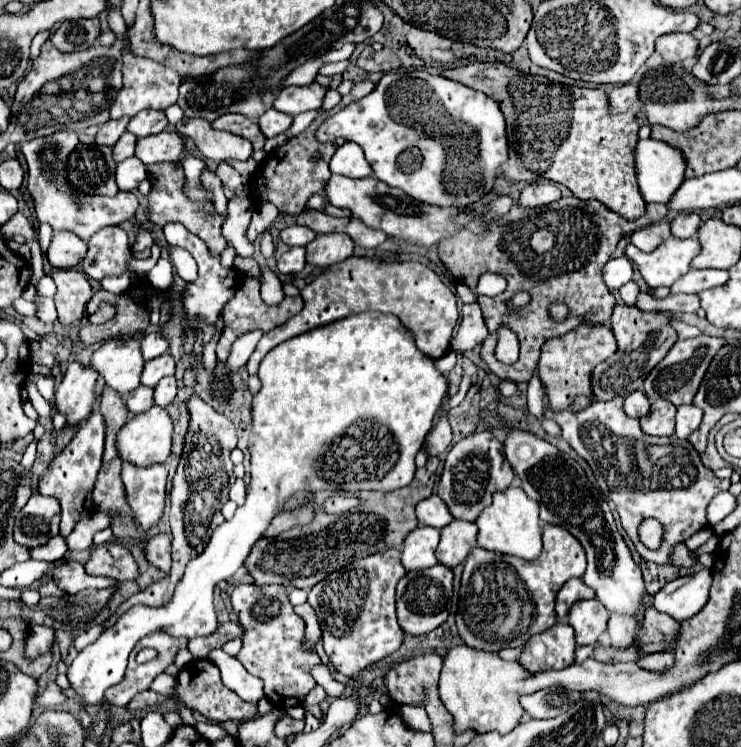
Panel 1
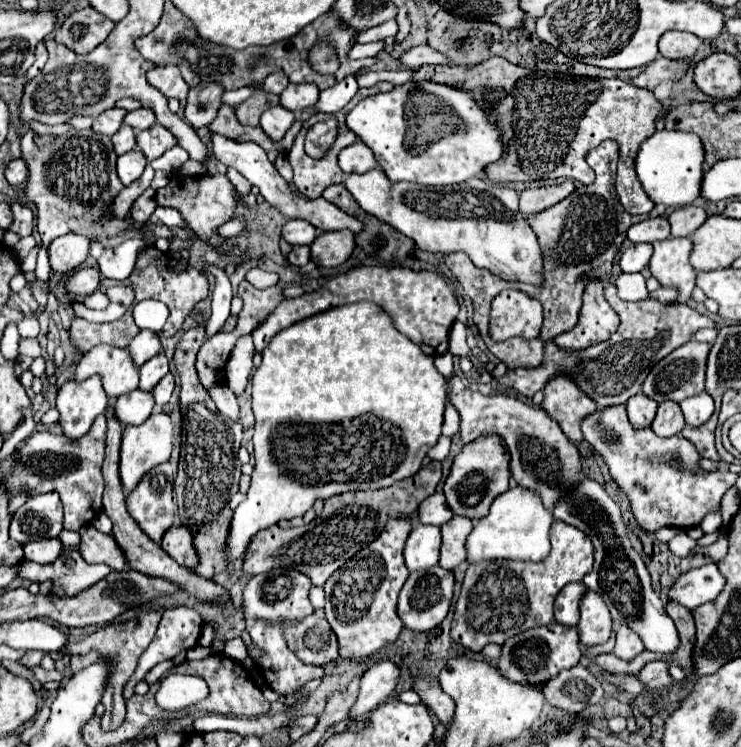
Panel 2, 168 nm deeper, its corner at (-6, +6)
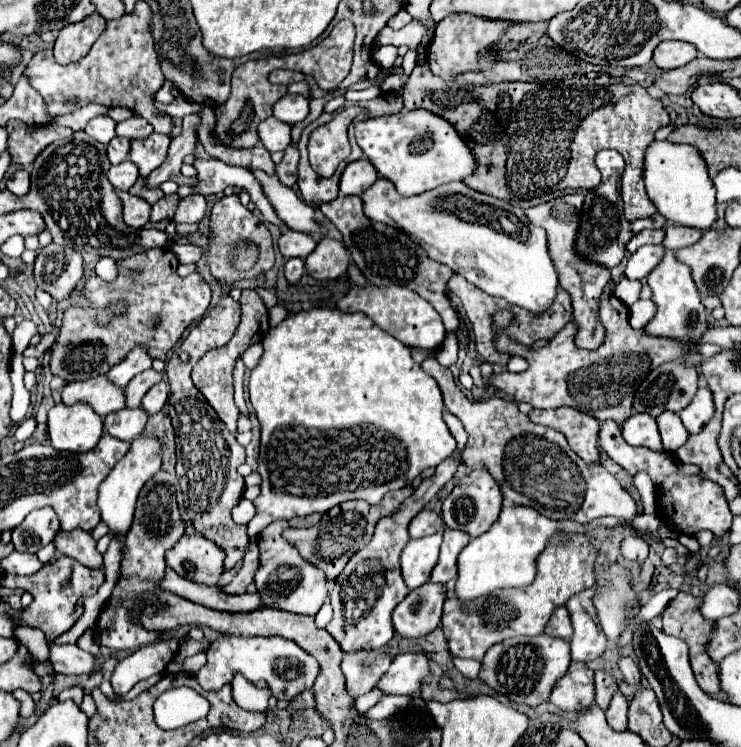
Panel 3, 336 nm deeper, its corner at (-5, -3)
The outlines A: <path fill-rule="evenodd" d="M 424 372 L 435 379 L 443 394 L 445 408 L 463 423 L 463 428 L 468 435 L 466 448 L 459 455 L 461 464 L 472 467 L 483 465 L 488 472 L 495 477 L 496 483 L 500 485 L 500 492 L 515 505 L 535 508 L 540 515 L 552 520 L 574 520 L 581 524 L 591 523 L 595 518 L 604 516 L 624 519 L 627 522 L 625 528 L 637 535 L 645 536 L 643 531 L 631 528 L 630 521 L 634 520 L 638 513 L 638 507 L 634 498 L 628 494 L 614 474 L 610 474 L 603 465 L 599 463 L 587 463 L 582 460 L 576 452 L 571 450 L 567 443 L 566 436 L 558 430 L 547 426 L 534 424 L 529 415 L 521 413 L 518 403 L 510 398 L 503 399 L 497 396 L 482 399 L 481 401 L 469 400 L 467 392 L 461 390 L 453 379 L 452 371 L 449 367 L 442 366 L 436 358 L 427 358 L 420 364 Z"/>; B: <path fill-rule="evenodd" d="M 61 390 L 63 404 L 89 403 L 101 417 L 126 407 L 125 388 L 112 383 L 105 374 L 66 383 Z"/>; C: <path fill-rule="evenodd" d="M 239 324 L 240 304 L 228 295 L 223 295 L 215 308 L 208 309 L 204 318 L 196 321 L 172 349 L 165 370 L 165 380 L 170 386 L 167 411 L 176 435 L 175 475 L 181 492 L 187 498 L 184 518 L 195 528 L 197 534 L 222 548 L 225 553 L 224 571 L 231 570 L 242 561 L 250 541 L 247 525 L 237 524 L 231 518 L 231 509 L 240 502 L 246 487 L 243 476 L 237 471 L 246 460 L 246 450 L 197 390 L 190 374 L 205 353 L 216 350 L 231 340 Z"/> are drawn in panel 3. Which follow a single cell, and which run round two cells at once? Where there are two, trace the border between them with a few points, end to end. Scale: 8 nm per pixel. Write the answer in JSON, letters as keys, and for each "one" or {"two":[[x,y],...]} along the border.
{"A":"one","B":"one","C":"one"}

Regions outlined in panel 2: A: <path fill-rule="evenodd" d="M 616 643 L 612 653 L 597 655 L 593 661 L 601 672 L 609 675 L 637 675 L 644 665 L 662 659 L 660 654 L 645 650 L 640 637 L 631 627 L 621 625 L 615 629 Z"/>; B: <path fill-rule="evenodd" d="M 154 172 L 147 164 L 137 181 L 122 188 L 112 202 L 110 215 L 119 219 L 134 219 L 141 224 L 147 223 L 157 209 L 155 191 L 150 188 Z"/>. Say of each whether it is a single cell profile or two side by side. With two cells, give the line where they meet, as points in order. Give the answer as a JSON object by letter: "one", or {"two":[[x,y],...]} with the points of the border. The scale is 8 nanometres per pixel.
{"A":{"two":[[644,651],[639,652],[628,660],[617,657],[613,652]]},"B":{"two":[[149,188],[131,205],[128,212],[129,218]]}}

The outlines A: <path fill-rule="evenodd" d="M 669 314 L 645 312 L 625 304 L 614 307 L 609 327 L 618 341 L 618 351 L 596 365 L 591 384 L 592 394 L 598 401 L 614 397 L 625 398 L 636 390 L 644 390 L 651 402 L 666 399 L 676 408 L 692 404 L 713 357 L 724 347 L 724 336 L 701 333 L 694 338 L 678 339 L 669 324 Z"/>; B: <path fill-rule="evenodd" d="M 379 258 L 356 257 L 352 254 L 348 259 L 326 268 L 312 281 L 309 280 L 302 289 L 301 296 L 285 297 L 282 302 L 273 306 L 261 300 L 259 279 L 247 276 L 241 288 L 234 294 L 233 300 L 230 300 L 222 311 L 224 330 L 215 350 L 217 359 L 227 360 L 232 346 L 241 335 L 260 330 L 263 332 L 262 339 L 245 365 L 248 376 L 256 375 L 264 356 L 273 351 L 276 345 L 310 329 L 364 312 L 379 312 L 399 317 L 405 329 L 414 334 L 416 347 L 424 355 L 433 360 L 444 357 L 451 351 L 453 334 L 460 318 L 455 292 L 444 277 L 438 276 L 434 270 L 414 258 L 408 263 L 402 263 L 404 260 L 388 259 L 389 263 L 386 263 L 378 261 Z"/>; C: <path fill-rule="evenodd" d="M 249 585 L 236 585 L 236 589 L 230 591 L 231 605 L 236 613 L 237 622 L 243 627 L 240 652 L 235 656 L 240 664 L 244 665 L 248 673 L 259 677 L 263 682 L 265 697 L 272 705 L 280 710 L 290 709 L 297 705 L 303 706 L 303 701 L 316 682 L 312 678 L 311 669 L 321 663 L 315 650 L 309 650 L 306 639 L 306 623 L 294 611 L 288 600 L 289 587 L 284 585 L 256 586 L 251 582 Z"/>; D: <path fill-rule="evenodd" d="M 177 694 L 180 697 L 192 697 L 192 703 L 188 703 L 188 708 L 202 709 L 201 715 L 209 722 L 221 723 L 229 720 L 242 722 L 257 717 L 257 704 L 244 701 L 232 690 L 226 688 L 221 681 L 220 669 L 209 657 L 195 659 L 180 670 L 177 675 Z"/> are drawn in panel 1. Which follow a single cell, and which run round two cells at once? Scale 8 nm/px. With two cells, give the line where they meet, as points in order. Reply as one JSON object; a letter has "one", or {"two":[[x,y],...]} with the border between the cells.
{"A":{"two":[[678,339],[645,377],[642,383],[643,389]]},"B":{"two":[[301,296],[302,308],[300,310],[284,323],[263,333]]},"C":"one","D":"one"}

